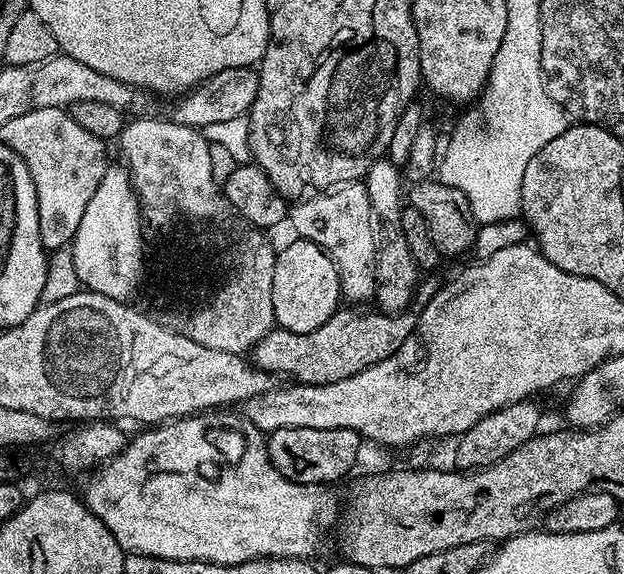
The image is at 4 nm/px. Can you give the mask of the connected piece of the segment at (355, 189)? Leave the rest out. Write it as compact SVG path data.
M355 181L353 183L344 183L341 187L335 187L333 189L327 190L325 193L314 193L311 199L303 198L301 201L303 203L298 203L289 208L288 211L288 223L289 226L294 226L294 235L300 239L306 239L309 243L315 243L316 246L322 248L323 251L326 252L327 255L330 256L331 261L336 265L336 269L338 270L338 280L342 282L342 293L343 296L348 300L350 299L370 299L374 295L374 291L376 292L376 284L374 282L374 261L376 258L376 252L378 250L378 241L380 238L379 232L376 230L376 216L374 214L374 205L370 202L370 198L368 197L368 193L366 192L365 186L361 182Z

